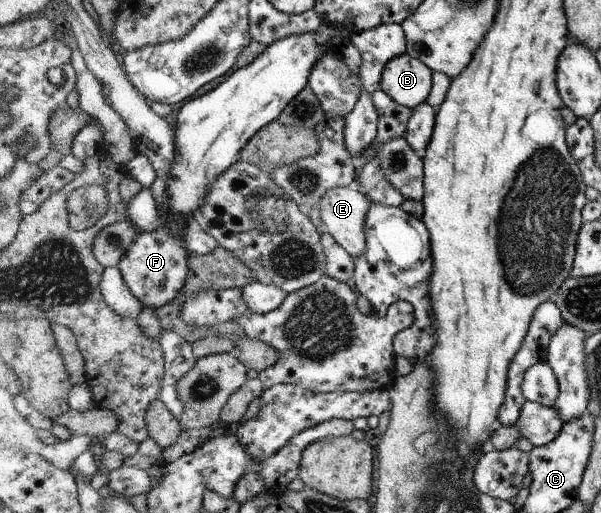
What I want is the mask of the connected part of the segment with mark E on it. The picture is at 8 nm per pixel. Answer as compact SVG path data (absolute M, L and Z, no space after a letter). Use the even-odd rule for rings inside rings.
M354 181L350 185L331 189L318 206L323 226L337 244L340 244L352 258L359 258L366 252L366 218L370 212L370 199L357 189Z

